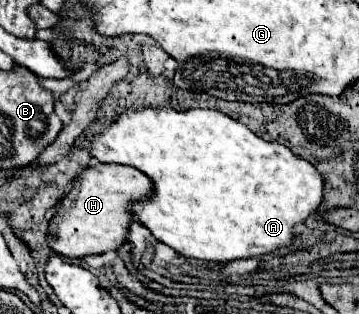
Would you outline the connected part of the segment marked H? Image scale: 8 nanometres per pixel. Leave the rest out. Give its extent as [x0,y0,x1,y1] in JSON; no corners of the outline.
[50,163,152,259]

